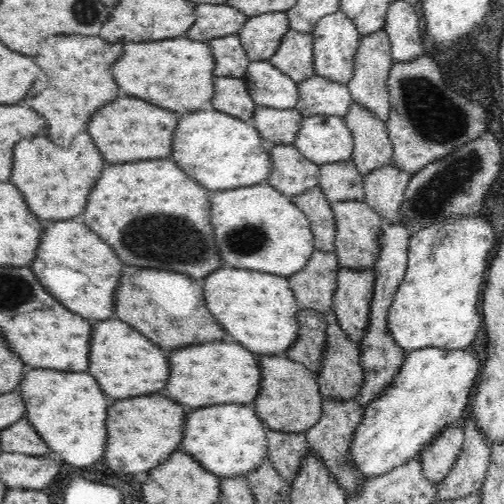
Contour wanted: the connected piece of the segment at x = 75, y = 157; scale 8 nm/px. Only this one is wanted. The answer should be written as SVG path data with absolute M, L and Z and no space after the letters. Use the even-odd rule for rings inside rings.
M80 132L70 148L60 148L44 136L34 136L32 140L20 140L14 148L14 186L22 192L30 212L42 221L79 219L84 214L88 201L88 190L106 166L102 154L86 132Z

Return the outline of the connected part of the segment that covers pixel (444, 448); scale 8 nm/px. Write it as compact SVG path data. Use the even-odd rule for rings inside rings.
M446 428L444 432L426 445L420 452L424 478L440 485L452 470L464 440L463 428Z

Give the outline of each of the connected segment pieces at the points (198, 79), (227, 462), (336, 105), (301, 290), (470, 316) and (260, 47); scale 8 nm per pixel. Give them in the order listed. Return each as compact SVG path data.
M178 36L170 39L140 44L125 44L123 55L114 63L112 74L128 96L142 98L150 104L156 104L160 108L166 108L170 112L180 110L180 114L208 110L212 108L214 98L215 62L211 48L204 42L189 39L186 36Z
M226 403L188 409L179 450L188 453L206 470L219 477L245 477L268 458L265 430L264 422L248 404Z
M315 74L298 83L298 103L294 110L304 117L328 115L343 118L350 112L352 104L354 100L346 85Z
M318 249L311 252L308 264L287 278L298 304L322 314L332 309L339 268L335 253Z
M482 216L446 218L409 238L406 274L386 315L387 330L404 351L422 348L465 350L482 330L478 302L483 297L490 252L498 242Z
M267 12L248 17L237 35L251 61L268 61L290 29L285 12Z

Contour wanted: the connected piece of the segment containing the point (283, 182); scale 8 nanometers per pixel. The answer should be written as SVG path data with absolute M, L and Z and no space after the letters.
M271 145L272 170L265 183L287 197L301 195L318 184L319 165L308 160L293 145Z

